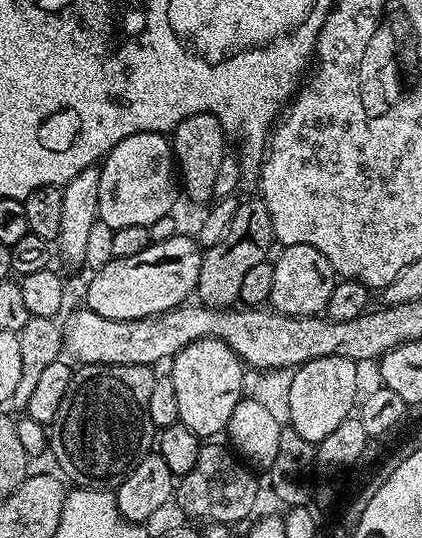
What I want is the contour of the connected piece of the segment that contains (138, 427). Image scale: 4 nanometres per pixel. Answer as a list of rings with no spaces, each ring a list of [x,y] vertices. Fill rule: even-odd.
[[[83,365],[72,372],[69,391],[65,391],[65,399],[61,399],[61,407],[49,426],[50,452],[55,452],[58,472],[68,482],[71,480],[72,486],[114,490],[139,460],[152,452],[157,430],[149,419],[149,394],[156,376],[156,370],[149,365]]]

